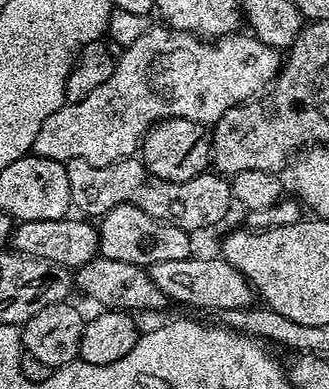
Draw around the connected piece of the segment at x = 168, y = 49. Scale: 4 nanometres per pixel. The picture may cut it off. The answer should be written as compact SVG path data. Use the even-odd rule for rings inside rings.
M158 24L152 30L139 34L127 46L124 54L118 55L115 71L101 88L93 88L83 102L67 102L60 110L53 112L37 140L33 140L32 151L45 160L57 160L66 164L71 158L80 158L94 166L108 166L123 158L130 158L142 147L143 137L156 122L167 118L184 118L204 124L213 124L229 108L242 106L252 101L274 82L281 65L280 51L269 44L261 44L250 32L227 34L216 40L196 38L194 34L184 34Z

